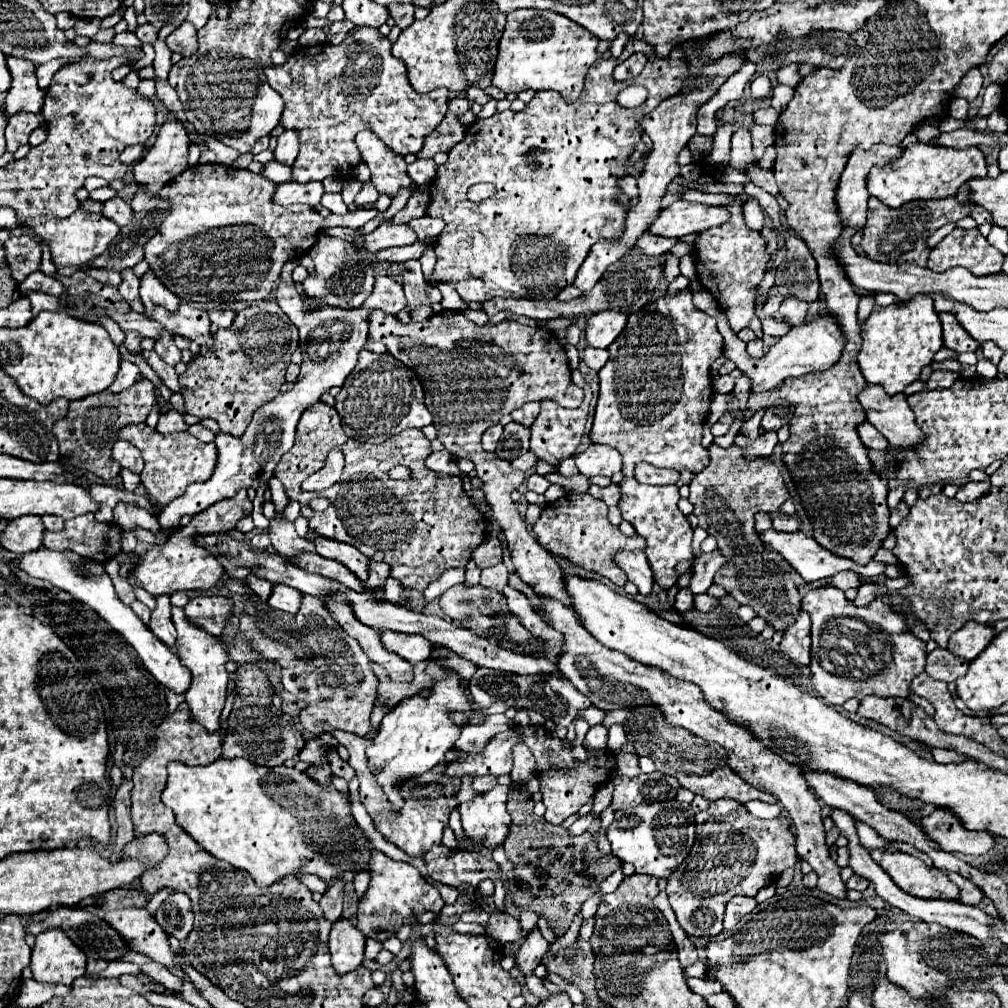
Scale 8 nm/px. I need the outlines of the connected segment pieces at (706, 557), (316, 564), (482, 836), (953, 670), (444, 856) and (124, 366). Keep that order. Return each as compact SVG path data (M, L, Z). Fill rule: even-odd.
M711 552L711 554L701 554L699 558L695 558L695 566L693 566L693 578L689 584L691 594L703 594L709 590L709 586L713 584L713 576L715 572L725 564L725 558L721 556L721 552Z
M303 554L303 556L299 556L299 566L305 572L315 572L315 574L321 574L325 578L337 580L339 584L345 584L347 588L351 588L355 592L365 592L365 588L359 586L357 576L353 576L349 572L349 568L345 568L343 564L339 564L335 560L329 560L329 558L317 556L317 554Z
M497 784L491 792L459 804L463 830L469 838L481 840L487 848L497 848L509 834L511 816L507 812L507 786Z
M935 648L927 656L927 668L925 668L925 672L931 678L943 680L943 682L955 682L959 676L963 676L967 672L967 664L959 656L957 658L951 656L949 650Z
M433 846L425 854L429 876L447 886L477 886L483 878L501 878L499 866L483 854L455 850L449 854L445 846Z
M123 360L123 362L121 362L121 370L119 370L115 382L109 386L109 392L113 392L113 394L123 392L125 388L129 388L129 386L135 384L137 376L139 376L139 368L137 368L133 362Z

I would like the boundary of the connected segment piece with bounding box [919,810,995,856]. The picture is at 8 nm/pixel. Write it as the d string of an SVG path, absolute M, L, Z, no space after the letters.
M935 810L931 816L921 818L921 830L945 852L961 854L985 854L993 848L995 840L989 832L971 832L961 828L957 818L949 810Z

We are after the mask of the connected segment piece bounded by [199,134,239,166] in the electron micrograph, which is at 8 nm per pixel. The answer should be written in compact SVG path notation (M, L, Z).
M199 134L199 140L201 140L201 142L203 142L211 152L215 152L215 156L217 156L217 164L231 166L231 164L235 162L235 158L239 156L239 154L237 154L237 150L233 150L233 148L225 146L223 142L219 142L219 140L211 138L211 136L203 136L203 134Z

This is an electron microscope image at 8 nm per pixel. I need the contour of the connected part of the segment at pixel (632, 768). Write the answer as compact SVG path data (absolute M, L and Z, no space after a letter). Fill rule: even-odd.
M617 754L617 772L619 774L625 774L629 778L639 776L641 770L639 770L637 760L639 760L637 754Z

